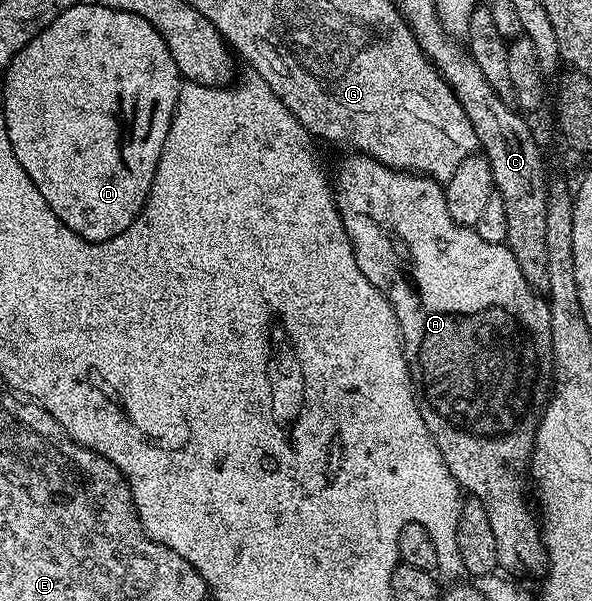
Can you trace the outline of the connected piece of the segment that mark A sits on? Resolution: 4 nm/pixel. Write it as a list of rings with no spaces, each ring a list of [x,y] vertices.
[[[349,154],[349,157],[337,168],[337,180],[335,176],[335,199],[337,209],[341,215],[343,226],[347,230],[347,238],[353,247],[355,262],[359,262],[359,270],[363,270],[363,278],[371,282],[387,298],[387,302],[395,310],[395,318],[399,322],[401,341],[405,347],[405,357],[409,363],[409,373],[413,379],[417,405],[423,414],[423,422],[427,422],[427,430],[431,430],[431,438],[435,438],[435,446],[443,454],[451,474],[457,479],[458,485],[465,488],[472,499],[483,502],[487,510],[487,518],[491,518],[491,531],[495,533],[495,550],[497,551],[497,563],[506,573],[514,577],[537,576],[544,577],[549,570],[549,555],[545,549],[545,542],[541,534],[541,525],[538,517],[529,509],[525,501],[525,484],[521,476],[509,465],[509,460],[516,456],[533,455],[533,440],[537,436],[537,427],[541,416],[545,413],[545,406],[549,403],[553,386],[553,343],[551,342],[551,314],[549,313],[549,301],[538,289],[528,284],[515,257],[505,244],[495,242],[483,242],[479,234],[473,228],[464,228],[461,224],[447,214],[447,202],[442,185],[429,176],[419,176],[416,172],[396,172],[393,168],[383,166],[375,162],[369,156]]]

